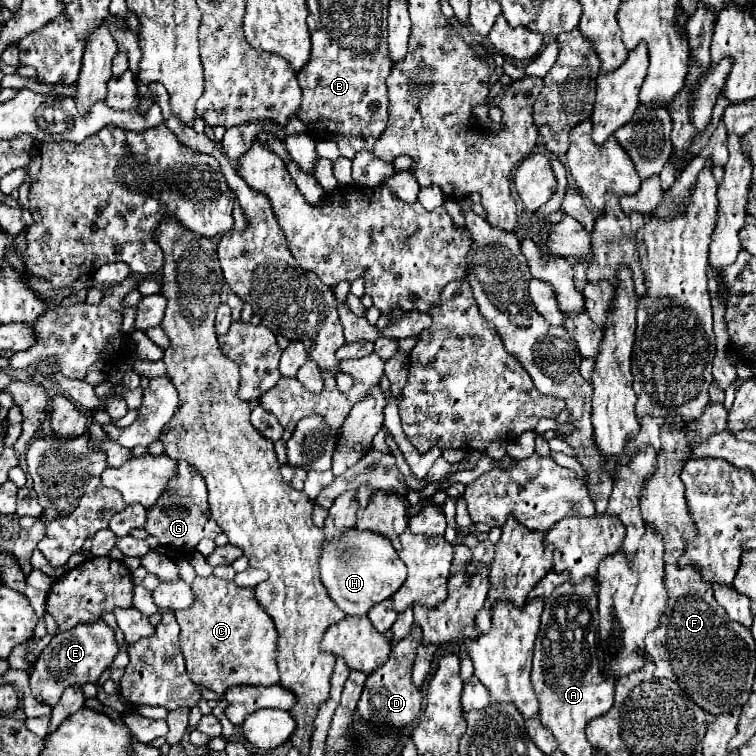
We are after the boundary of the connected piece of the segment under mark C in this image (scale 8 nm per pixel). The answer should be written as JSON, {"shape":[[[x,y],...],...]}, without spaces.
{"shape":[[[210,575],[196,577],[192,591],[192,605],[186,611],[176,613],[180,625],[180,645],[190,679],[218,695],[234,685],[270,686],[278,683],[278,633],[272,617],[256,601],[254,589],[242,589],[234,581]]]}

